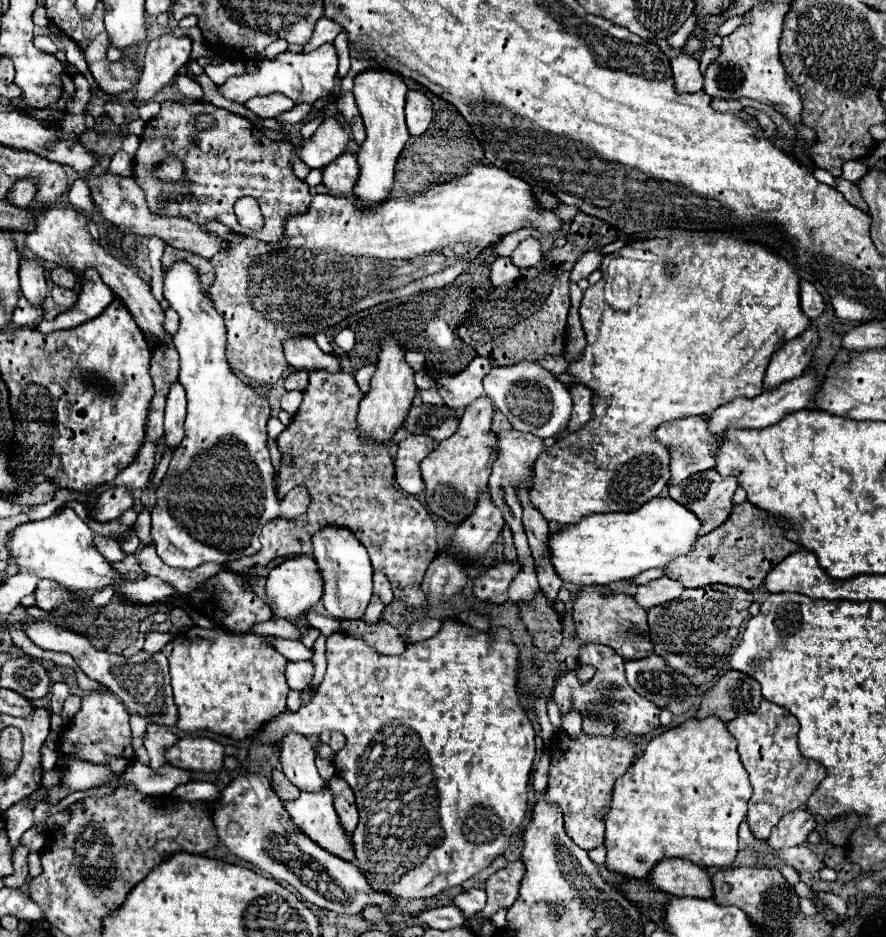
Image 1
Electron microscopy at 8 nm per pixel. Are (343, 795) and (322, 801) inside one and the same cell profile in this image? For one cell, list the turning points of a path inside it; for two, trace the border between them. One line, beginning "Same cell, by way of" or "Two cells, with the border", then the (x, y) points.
Two cells, with the border (326, 787), (329, 787), (330, 793), (333, 795), (334, 807), (339, 815), (340, 827), (343, 827), (346, 835), (350, 836)

